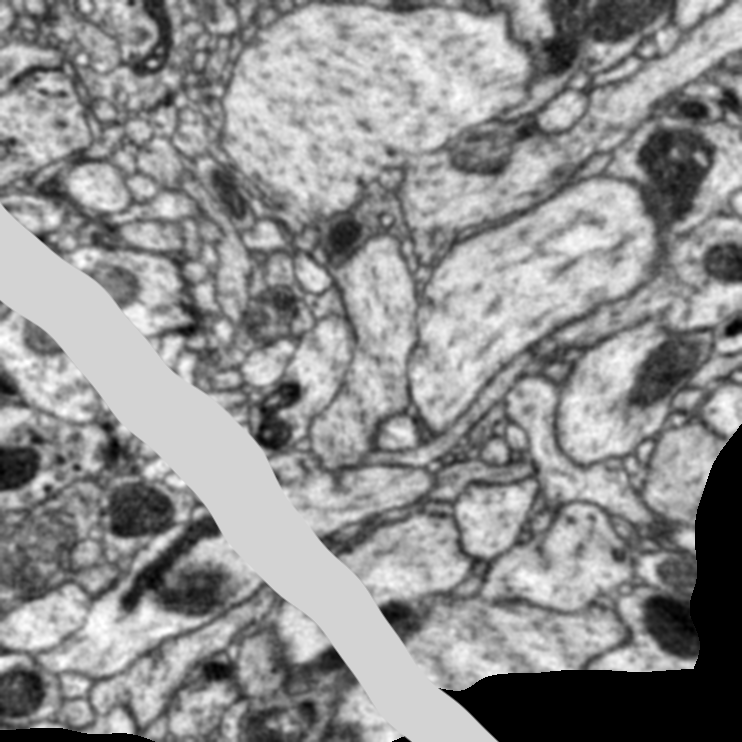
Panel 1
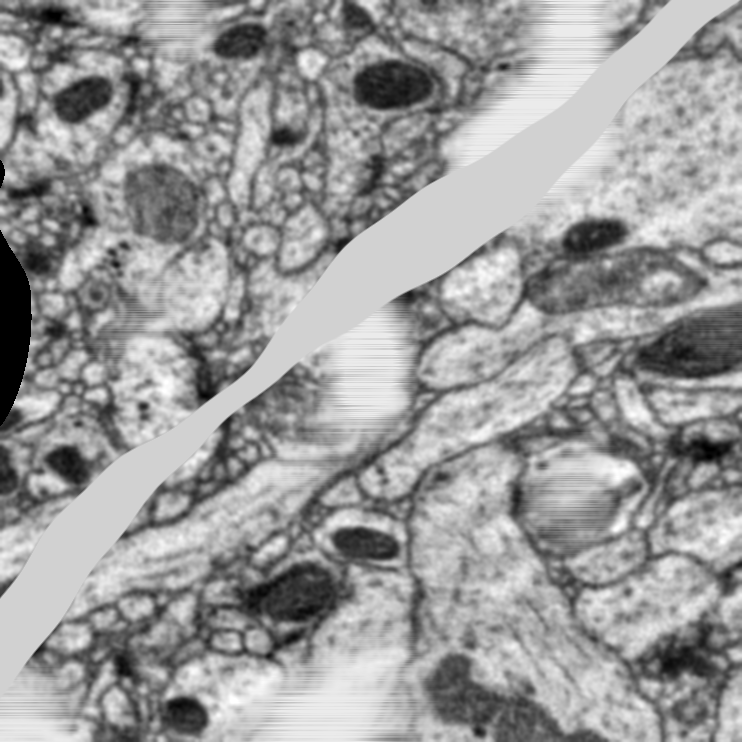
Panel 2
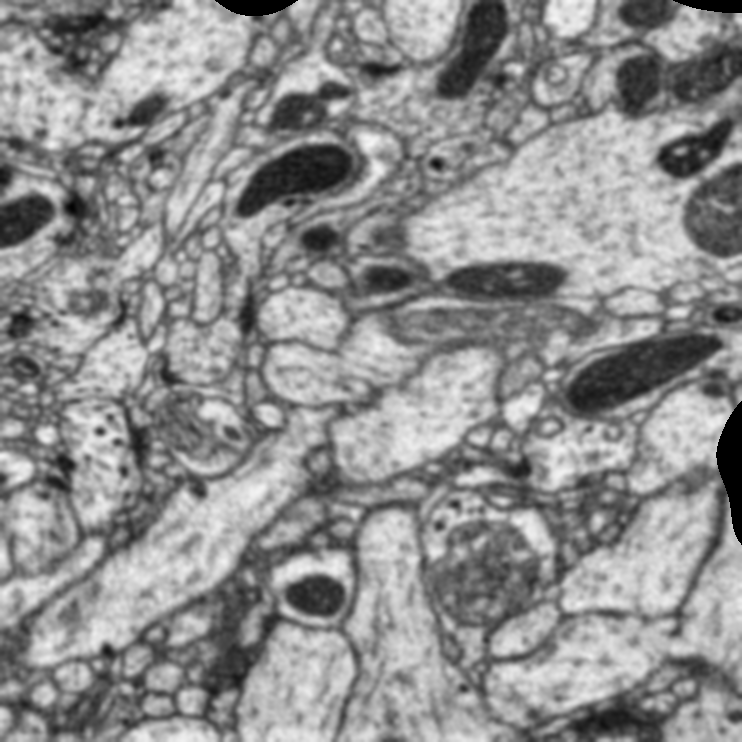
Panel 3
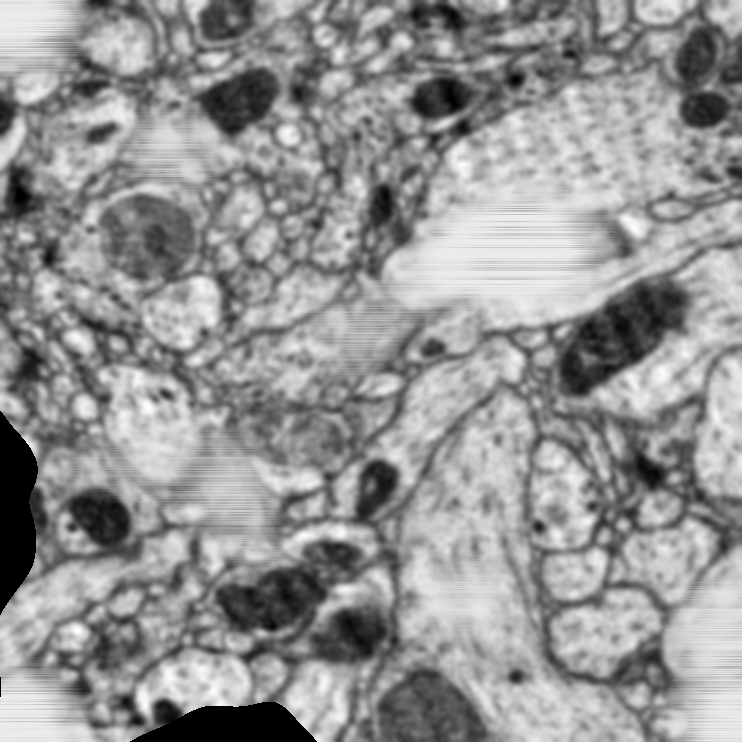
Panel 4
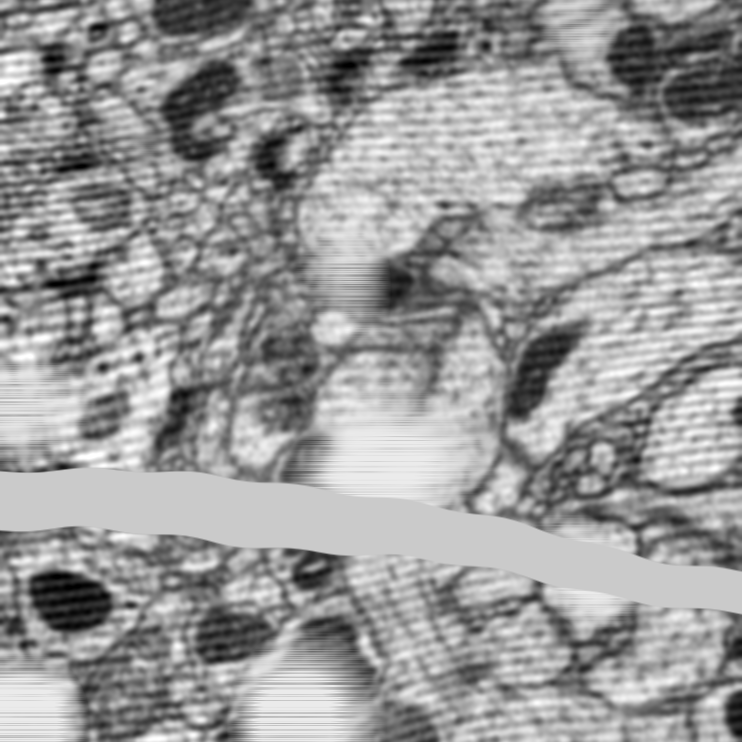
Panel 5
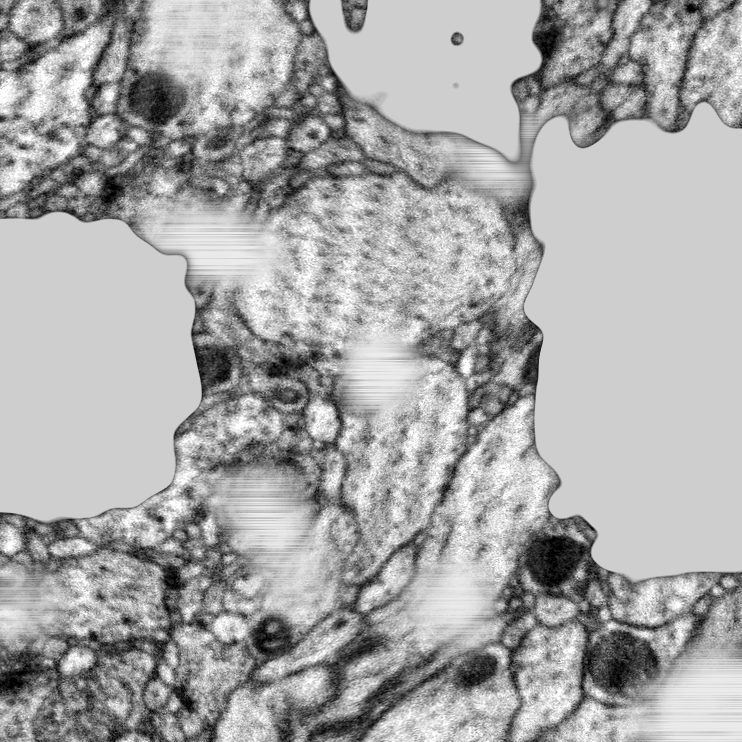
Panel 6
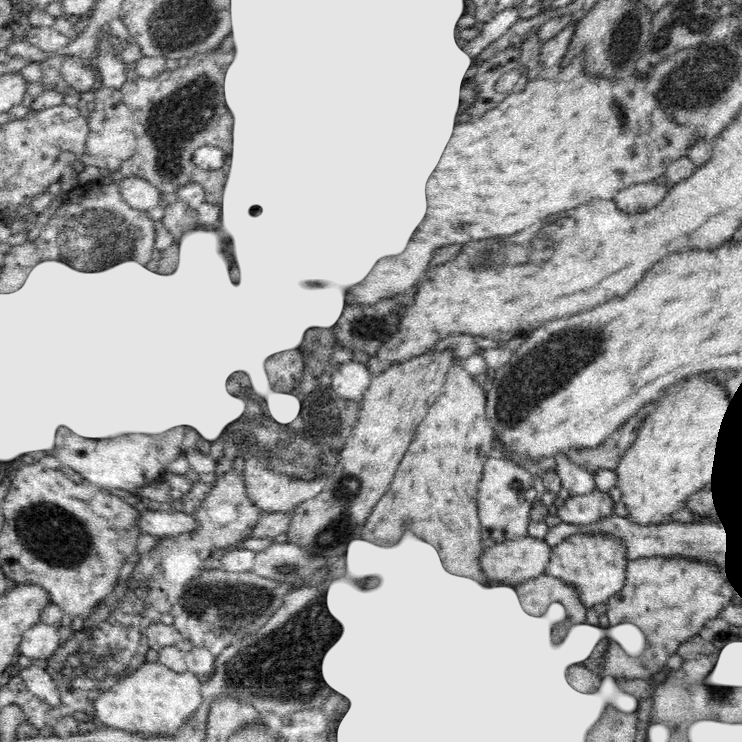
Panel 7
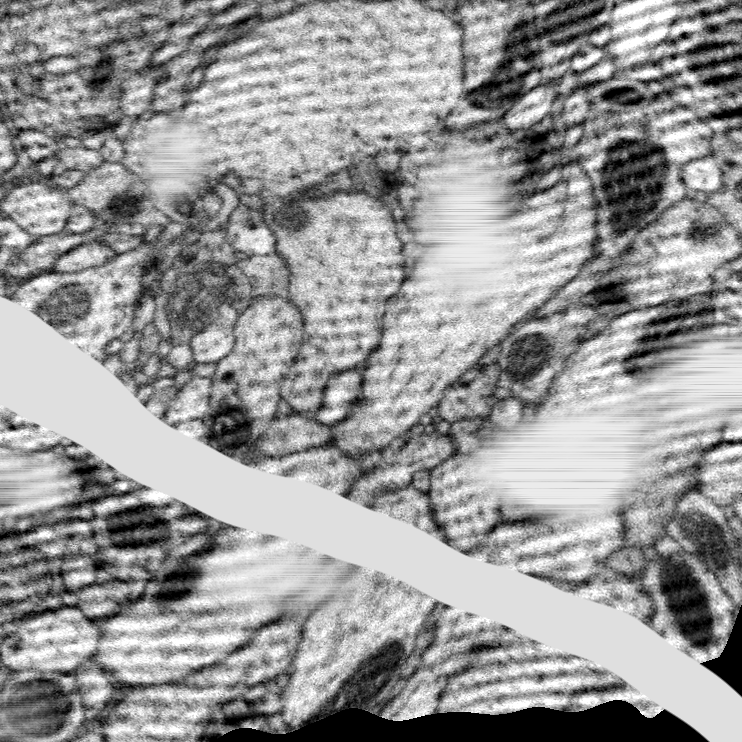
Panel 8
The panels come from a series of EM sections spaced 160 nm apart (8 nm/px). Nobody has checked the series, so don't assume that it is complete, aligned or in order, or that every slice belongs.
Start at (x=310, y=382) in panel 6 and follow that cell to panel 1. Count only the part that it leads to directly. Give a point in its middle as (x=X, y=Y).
(x=311, y=276)

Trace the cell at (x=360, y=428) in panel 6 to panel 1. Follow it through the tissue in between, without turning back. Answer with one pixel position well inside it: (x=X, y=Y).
(x=377, y=294)

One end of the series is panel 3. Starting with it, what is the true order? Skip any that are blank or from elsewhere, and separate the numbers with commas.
3, 2, 4, 7, 5, 1, 8, 6

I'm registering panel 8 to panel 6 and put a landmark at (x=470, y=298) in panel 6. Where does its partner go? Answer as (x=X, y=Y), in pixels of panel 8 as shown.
(x=399, y=124)

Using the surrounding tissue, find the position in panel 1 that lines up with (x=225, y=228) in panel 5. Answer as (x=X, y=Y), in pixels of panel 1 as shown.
(x=185, y=161)

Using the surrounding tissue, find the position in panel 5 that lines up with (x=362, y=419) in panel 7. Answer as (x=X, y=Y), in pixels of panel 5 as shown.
(x=346, y=376)

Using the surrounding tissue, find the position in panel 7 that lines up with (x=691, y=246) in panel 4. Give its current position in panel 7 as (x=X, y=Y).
(x=673, y=247)

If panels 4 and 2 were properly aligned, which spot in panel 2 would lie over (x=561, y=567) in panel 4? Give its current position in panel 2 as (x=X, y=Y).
(x=575, y=553)

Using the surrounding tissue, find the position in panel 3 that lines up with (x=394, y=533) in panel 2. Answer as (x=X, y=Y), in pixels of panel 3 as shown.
(x=322, y=580)

